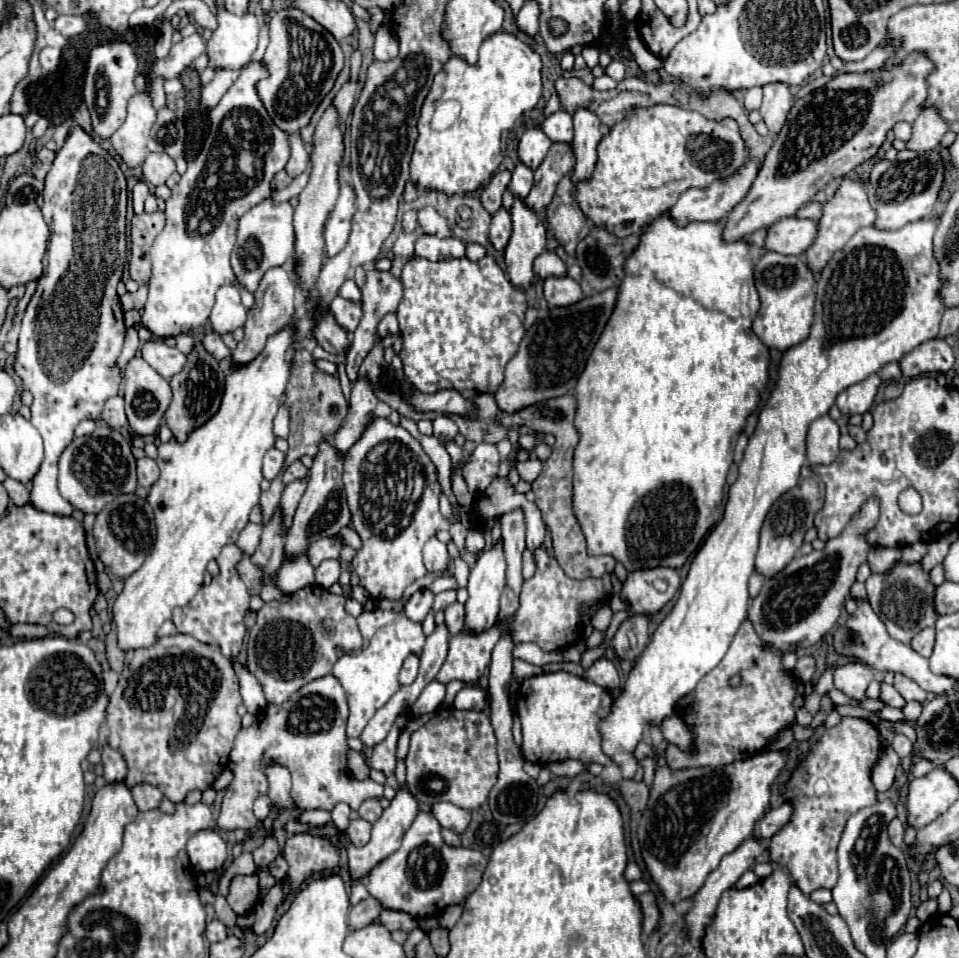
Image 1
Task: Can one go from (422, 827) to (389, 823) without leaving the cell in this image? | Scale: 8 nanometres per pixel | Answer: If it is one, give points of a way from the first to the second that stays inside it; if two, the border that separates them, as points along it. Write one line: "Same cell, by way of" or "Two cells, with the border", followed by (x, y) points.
Two cells, with the border (364, 879), (374, 867), (385, 861), (392, 853), (398, 851), (406, 831), (410, 828), (419, 812)

